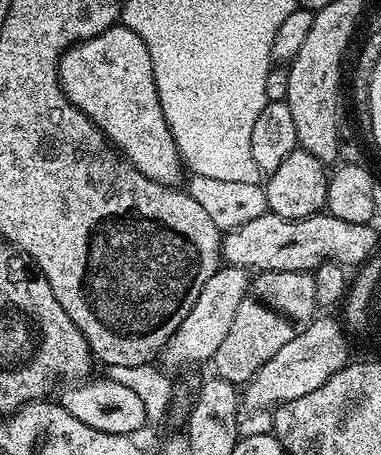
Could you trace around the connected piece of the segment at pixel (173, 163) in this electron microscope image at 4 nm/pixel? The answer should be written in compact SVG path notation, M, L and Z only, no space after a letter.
M122 24L110 27L93 38L78 42L65 50L60 58L60 87L74 106L87 116L122 154L128 158L143 175L164 186L179 183L182 161L174 136L164 119L164 109L154 84L154 64L150 64L150 52L142 44L142 36Z

